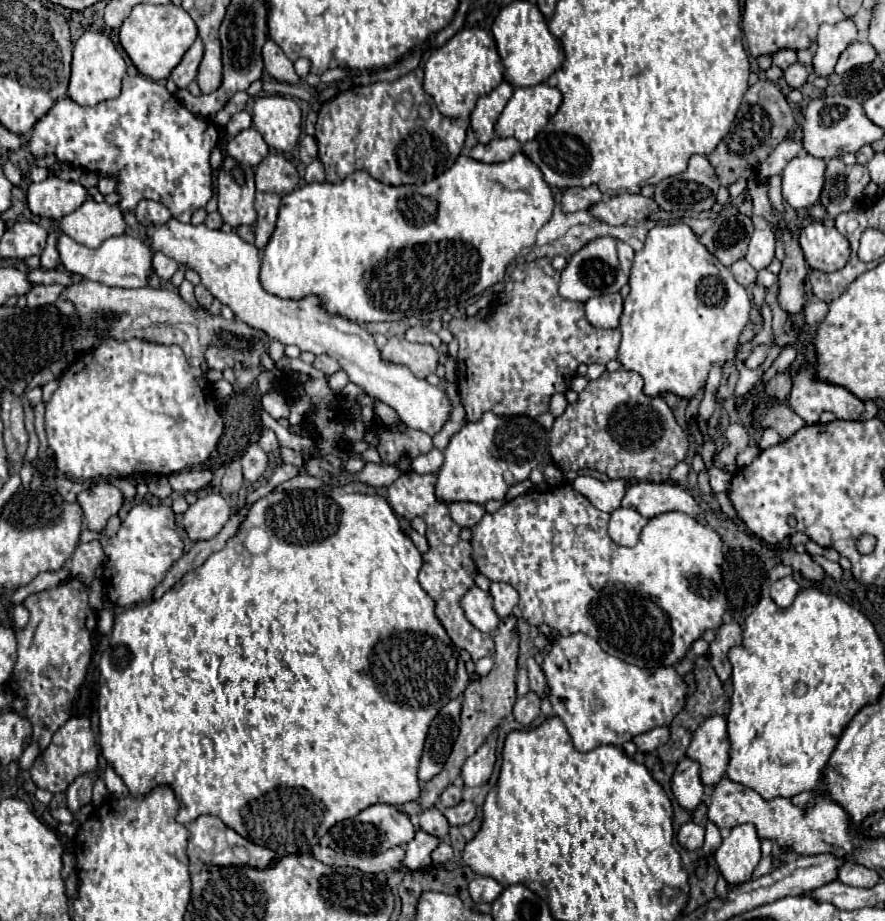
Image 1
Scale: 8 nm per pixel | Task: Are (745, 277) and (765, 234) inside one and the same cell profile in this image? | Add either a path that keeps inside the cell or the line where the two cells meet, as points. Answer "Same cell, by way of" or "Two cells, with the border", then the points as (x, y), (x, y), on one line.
Two cells, with the border (745, 258), (746, 261), (748, 261), (748, 263), (750, 263), (750, 265), (752, 265), (754, 269), (756, 269), (757, 272)

